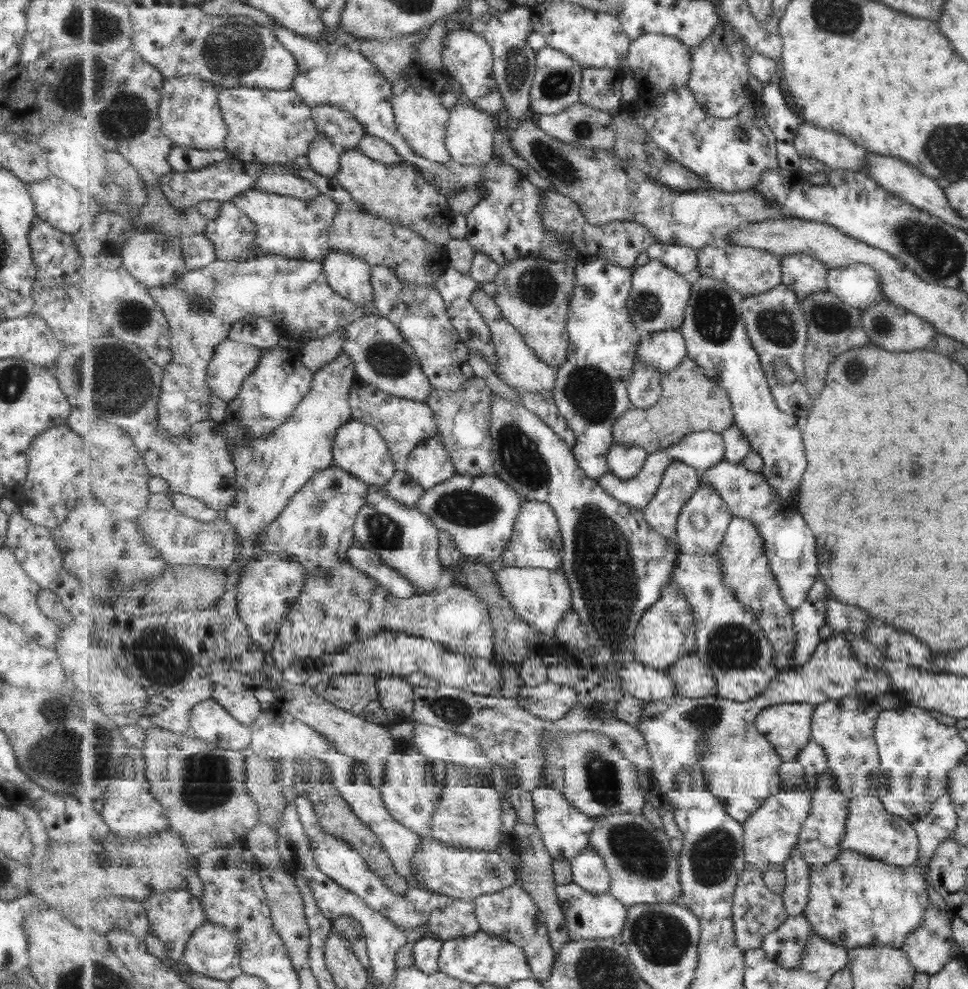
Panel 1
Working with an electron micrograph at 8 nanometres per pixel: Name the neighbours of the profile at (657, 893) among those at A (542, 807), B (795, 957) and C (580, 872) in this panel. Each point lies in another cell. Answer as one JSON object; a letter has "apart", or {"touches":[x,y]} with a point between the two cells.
{"A":{"touches":[592,832]},"B":"apart","C":{"touches":[605,865]}}

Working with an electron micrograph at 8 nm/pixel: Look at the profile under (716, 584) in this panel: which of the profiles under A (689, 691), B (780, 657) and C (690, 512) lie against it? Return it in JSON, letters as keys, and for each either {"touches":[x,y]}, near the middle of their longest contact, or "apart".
{"A":{"touches":[711,669]},"B":{"touches":[752,611]},"C":{"touches":[698,554]}}

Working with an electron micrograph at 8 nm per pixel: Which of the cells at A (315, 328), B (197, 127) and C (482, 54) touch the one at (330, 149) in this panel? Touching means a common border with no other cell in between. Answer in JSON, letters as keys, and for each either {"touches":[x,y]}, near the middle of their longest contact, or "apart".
{"A":"apart","B":"apart","C":"apart"}

